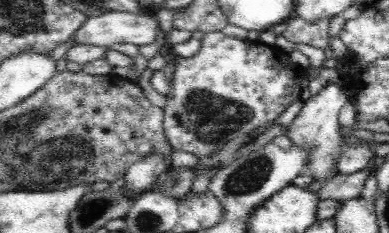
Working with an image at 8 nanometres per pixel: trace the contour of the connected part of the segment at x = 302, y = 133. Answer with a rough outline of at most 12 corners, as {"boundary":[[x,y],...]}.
{"boundary":[[323,81],[288,127],[291,142],[311,145],[305,174],[329,178],[342,154],[343,87]]}

